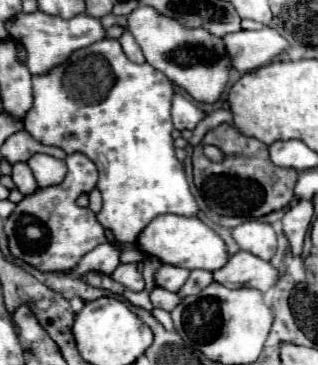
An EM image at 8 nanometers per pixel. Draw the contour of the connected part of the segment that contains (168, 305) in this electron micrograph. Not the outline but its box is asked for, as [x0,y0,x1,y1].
[151,288,183,312]

